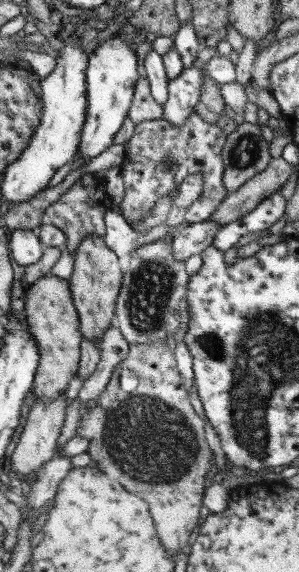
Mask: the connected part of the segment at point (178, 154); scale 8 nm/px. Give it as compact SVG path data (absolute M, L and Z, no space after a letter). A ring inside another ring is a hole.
M193 112L179 127L163 118L140 121L125 143L124 161L119 165L123 197L118 207L125 221L131 225L134 221L145 219L150 215L155 201L161 197L172 195L173 204L180 182L191 174L201 174L203 181L199 197L184 211L183 219L189 224L207 220L227 193L222 184L224 168L220 149L227 135L235 128L236 123L225 114L210 124Z

